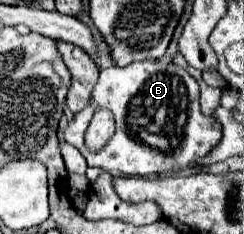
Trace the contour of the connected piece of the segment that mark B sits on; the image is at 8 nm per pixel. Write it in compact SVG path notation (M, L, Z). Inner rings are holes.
M135 61L127 67L107 67L101 71L93 91L93 101L69 121L65 129L65 141L75 145L89 167L103 171L121 171L123 175L147 177L177 169L187 169L197 159L205 157L223 137L221 123L203 115L199 107L197 81L175 63L159 61ZM95 107L113 111L117 131L101 151L89 151L85 145L85 132L92 120ZM155 133L165 137L165 143L157 143Z

